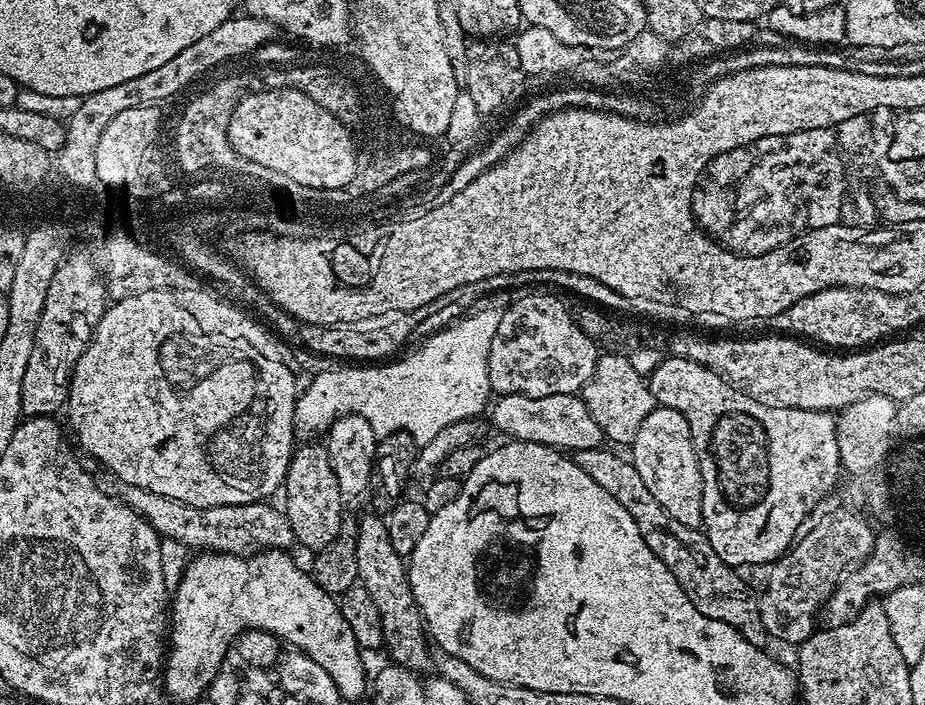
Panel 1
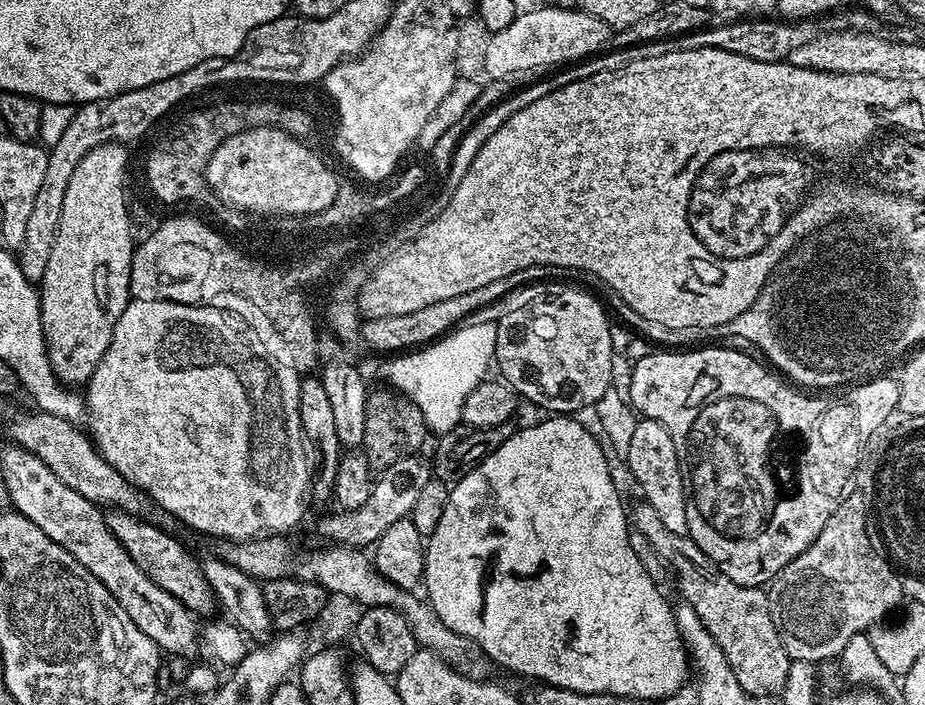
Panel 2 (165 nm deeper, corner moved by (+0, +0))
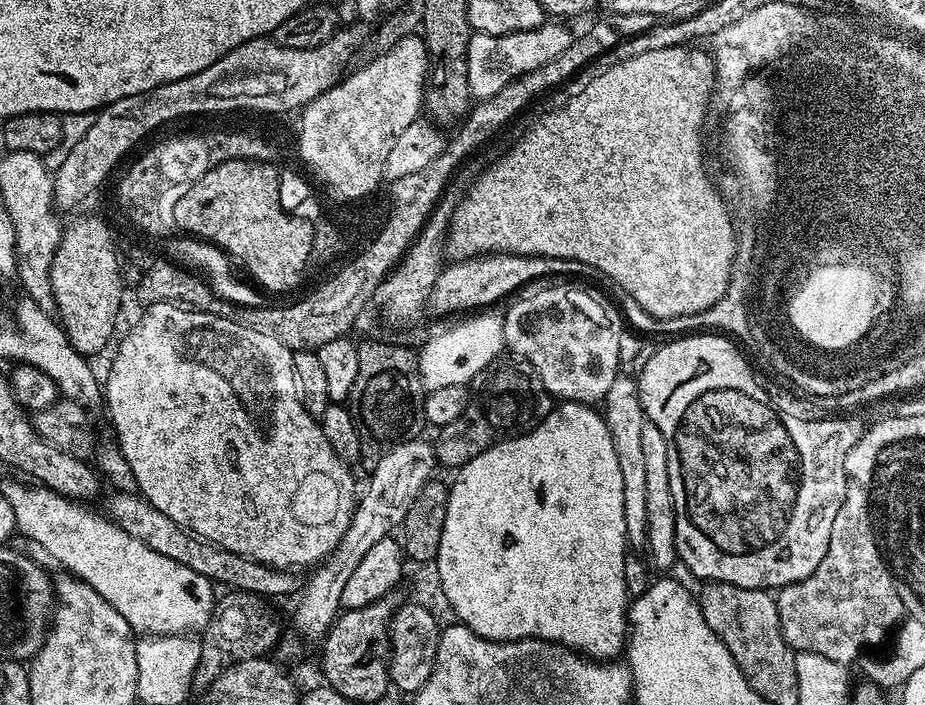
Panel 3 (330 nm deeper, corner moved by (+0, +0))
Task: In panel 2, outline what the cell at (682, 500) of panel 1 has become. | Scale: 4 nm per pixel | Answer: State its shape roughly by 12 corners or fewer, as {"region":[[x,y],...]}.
{"region":[[637,419],[626,465],[662,526],[687,536],[670,430]]}

